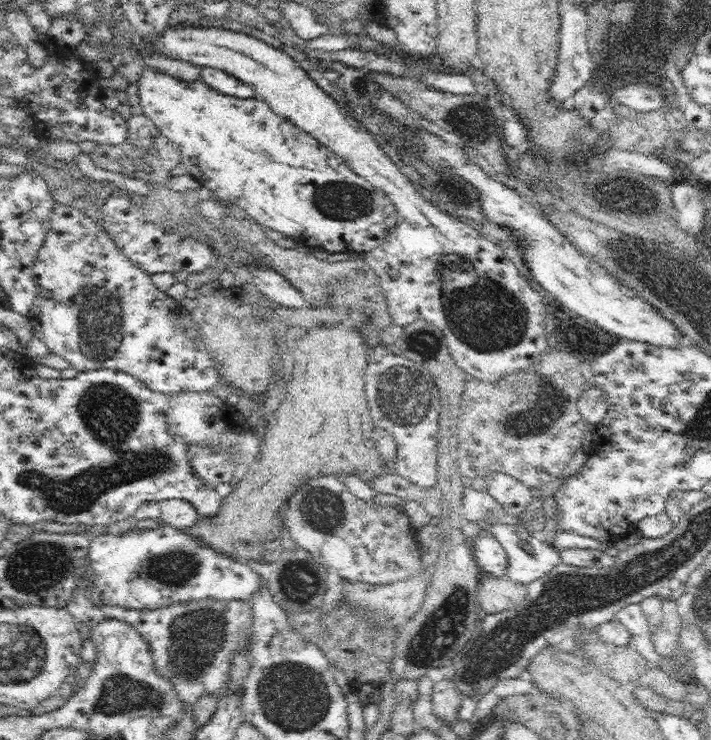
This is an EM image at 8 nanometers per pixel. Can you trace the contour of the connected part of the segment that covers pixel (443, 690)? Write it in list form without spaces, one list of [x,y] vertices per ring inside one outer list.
[[[444,678],[433,685],[432,711],[436,717],[454,724],[461,707],[461,692],[455,682]]]

